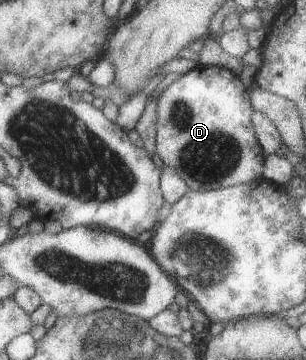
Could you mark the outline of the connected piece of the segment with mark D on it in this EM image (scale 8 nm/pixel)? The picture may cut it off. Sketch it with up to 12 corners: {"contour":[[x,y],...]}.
{"contour":[[190,69],[158,95],[157,155],[189,190],[260,177],[250,92]]}

